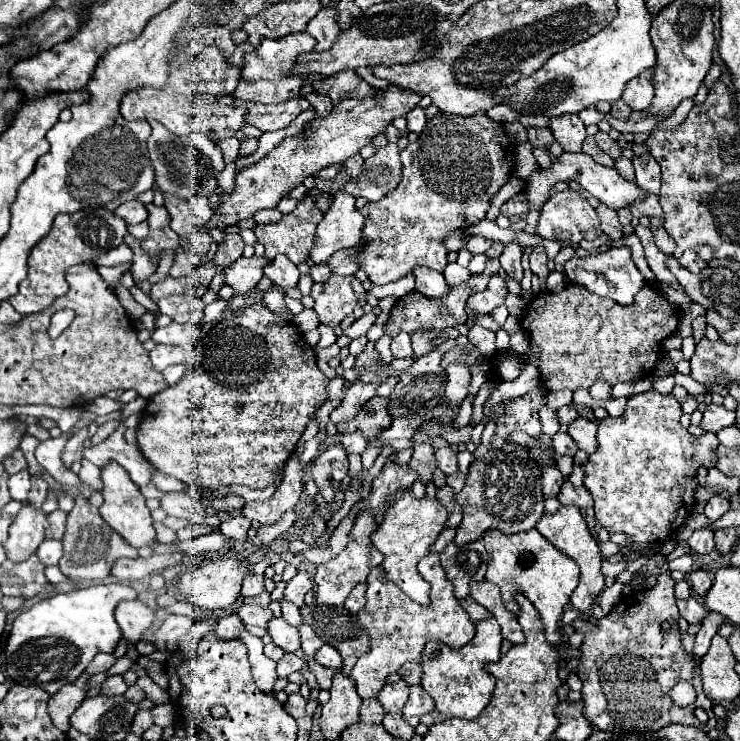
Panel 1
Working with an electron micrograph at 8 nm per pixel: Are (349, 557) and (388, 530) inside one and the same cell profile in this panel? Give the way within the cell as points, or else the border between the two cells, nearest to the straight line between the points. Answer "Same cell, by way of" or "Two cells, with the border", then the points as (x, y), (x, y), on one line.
Two cells, with the border (379, 522), (377, 530), (370, 536), (370, 538), (371, 543), (383, 554), (383, 562), (380, 564), (380, 566)

